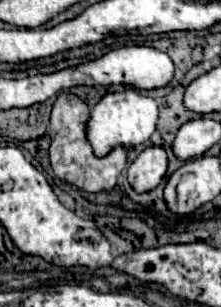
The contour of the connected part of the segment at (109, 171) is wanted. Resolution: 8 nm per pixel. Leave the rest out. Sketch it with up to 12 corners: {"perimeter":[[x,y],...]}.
{"perimeter":[[60,94],[50,116],[54,174],[84,192],[110,192],[126,148],[96,158],[90,106]]}

